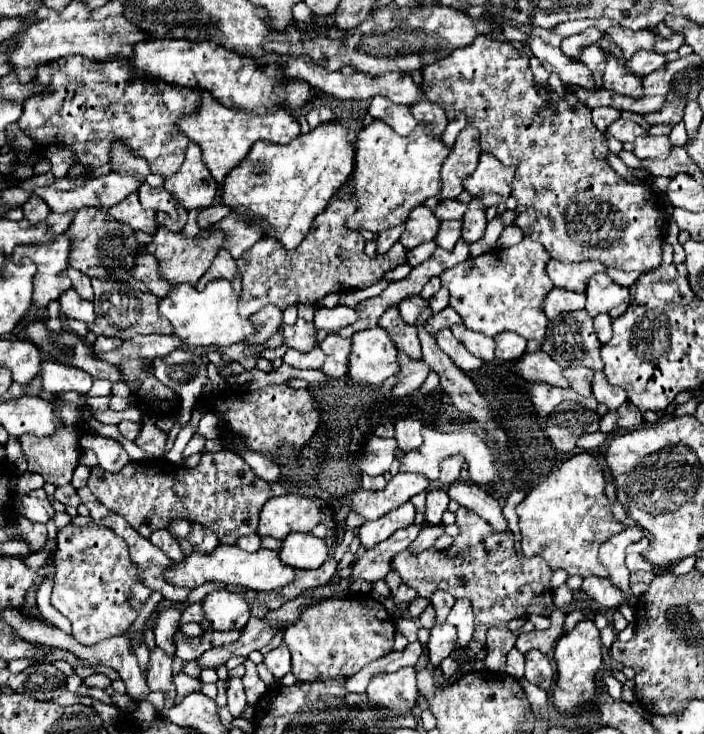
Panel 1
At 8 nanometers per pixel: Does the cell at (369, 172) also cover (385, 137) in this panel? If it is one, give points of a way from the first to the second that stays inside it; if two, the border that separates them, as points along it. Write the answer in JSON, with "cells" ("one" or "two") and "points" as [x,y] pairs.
{"cells":"one","points":[[378,155]]}

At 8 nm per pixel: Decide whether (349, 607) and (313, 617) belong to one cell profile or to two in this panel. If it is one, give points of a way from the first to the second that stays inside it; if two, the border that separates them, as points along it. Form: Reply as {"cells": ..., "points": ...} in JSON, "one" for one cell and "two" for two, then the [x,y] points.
{"cells":"one","points":[[333,620]]}

